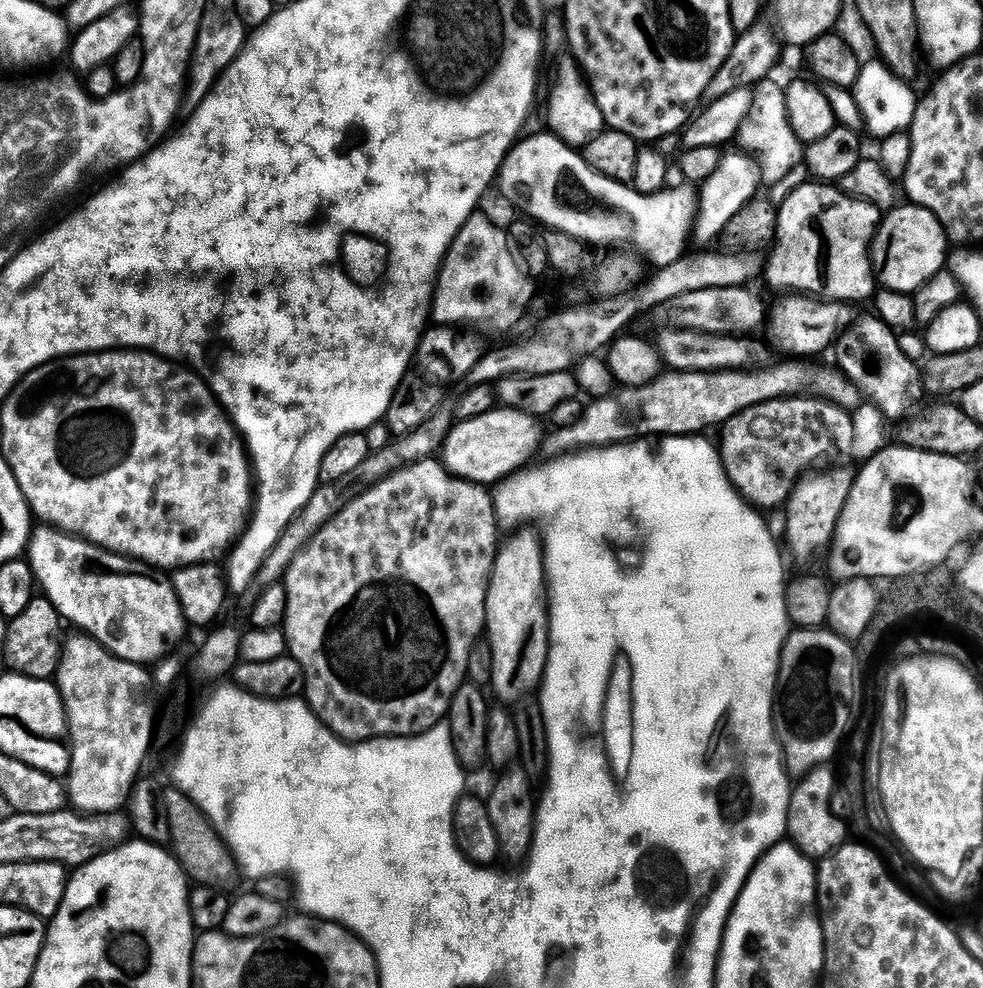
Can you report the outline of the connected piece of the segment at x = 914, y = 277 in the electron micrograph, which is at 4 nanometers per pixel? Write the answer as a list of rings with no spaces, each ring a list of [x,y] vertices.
[[[911,202],[901,203],[881,219],[872,239],[870,255],[875,279],[880,280],[885,289],[900,293],[917,293],[945,269],[944,258],[948,254],[950,241],[943,225],[929,210]]]

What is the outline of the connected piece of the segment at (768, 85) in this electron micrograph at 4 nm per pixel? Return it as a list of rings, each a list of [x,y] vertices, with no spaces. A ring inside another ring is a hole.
[[[773,80],[763,81],[760,85],[757,85],[753,92],[754,96],[750,98],[750,103],[747,109],[747,116],[737,128],[736,141],[738,140],[740,149],[745,155],[748,155],[751,159],[758,158],[758,166],[756,162],[756,168],[759,168],[758,178],[763,184],[776,184],[782,181],[788,174],[790,168],[794,167],[797,162],[802,158],[802,144],[793,132],[790,122],[788,121],[788,114],[785,106],[785,89],[779,86],[778,83],[772,82]]]

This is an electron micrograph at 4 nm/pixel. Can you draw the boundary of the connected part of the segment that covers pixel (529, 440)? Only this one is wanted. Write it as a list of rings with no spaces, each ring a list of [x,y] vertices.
[[[496,406],[493,412],[484,412],[460,422],[444,440],[442,463],[452,475],[472,484],[492,486],[527,469],[546,439],[545,429],[540,429],[541,421],[517,408]]]

